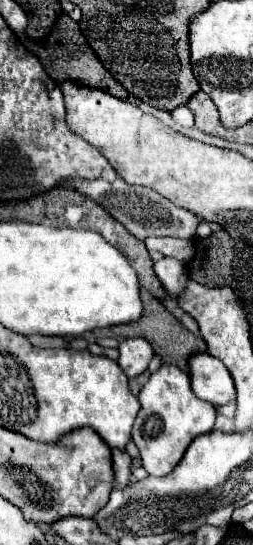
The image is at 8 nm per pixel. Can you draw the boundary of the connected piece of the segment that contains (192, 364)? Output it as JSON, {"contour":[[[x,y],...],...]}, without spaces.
{"contour":[[[195,354],[195,358],[189,360],[189,368],[191,388],[197,398],[207,400],[215,406],[223,406],[237,400],[235,382],[221,360],[209,354]]]}

